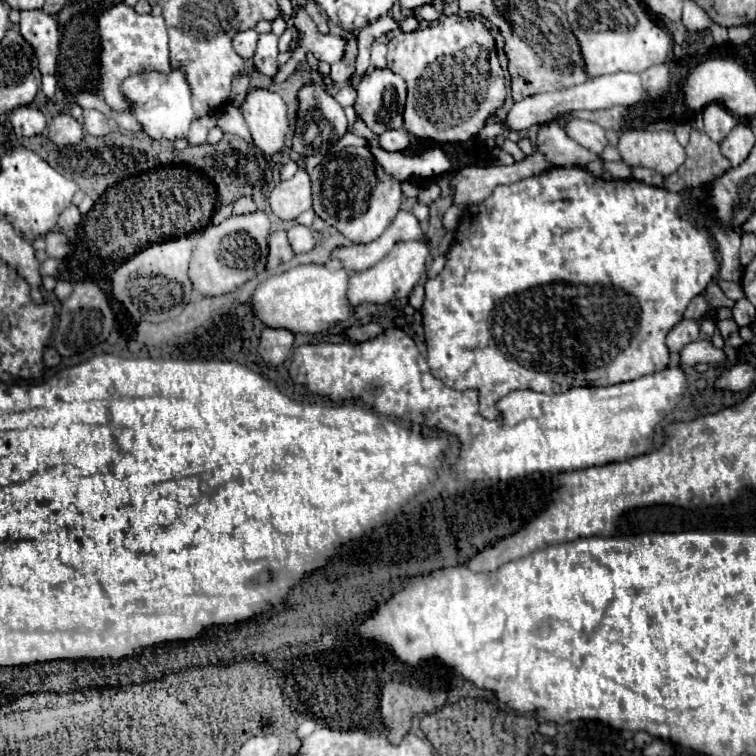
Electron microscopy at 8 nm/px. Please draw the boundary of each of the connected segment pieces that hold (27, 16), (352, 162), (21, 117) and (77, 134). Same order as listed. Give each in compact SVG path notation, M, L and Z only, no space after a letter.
M38 11L20 13L20 33L34 47L40 73L54 73L58 59L58 23L54 17Z
M346 147L328 155L310 173L316 215L322 217L328 225L336 227L352 243L366 245L368 241L374 241L400 211L400 183L386 175L382 169L378 177L376 165L378 163L368 147Z
M18 107L10 113L10 121L16 133L24 137L32 137L44 131L46 127L46 117L40 109L36 107Z
M60 113L56 117L52 117L50 125L48 125L48 139L58 145L58 147L66 147L66 145L78 145L84 137L82 125L66 113Z

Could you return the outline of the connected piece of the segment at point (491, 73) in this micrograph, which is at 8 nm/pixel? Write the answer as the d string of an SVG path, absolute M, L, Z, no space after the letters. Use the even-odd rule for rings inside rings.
M440 17L436 25L420 27L412 33L398 33L388 41L388 69L404 77L408 85L404 127L416 139L432 139L436 143L468 141L482 129L484 121L504 105L506 87L502 67L498 65L496 33L472 17ZM438 87L444 95L438 95Z

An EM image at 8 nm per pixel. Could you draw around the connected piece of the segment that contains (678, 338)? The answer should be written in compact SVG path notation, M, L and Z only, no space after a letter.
M682 319L682 321L670 331L670 335L668 335L668 339L666 339L666 345L668 345L670 351L680 353L680 351L684 349L684 345L688 345L688 343L692 343L692 341L698 339L698 333L700 333L700 329L698 329L698 323L696 323L696 321Z

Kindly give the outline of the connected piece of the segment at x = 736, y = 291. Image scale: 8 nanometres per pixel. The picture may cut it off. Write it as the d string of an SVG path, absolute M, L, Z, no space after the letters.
M720 281L718 285L720 285L720 287L722 287L722 291L726 293L726 297L730 297L732 301L738 301L738 299L742 299L742 297L744 297L744 293L742 293L742 289L740 289L740 285L738 285L738 283Z

